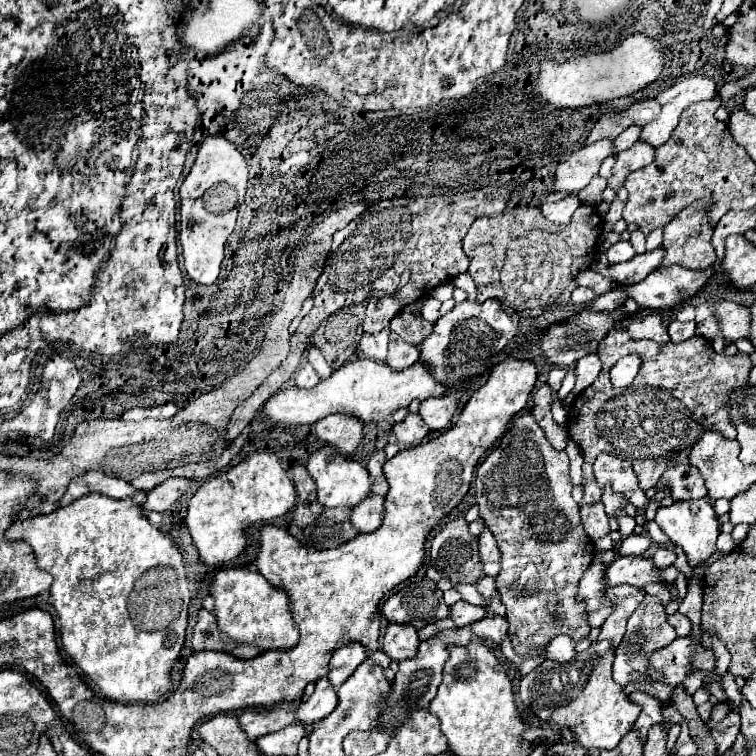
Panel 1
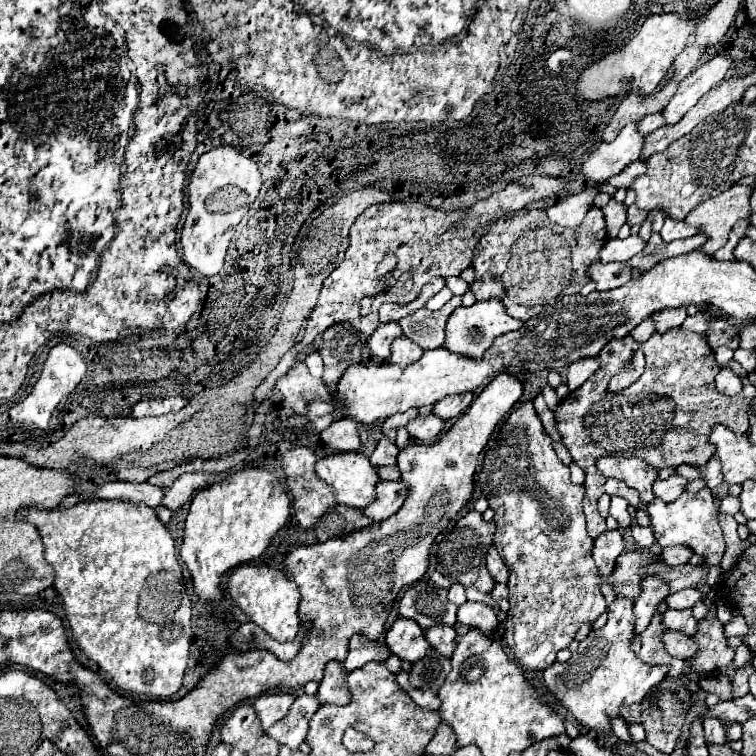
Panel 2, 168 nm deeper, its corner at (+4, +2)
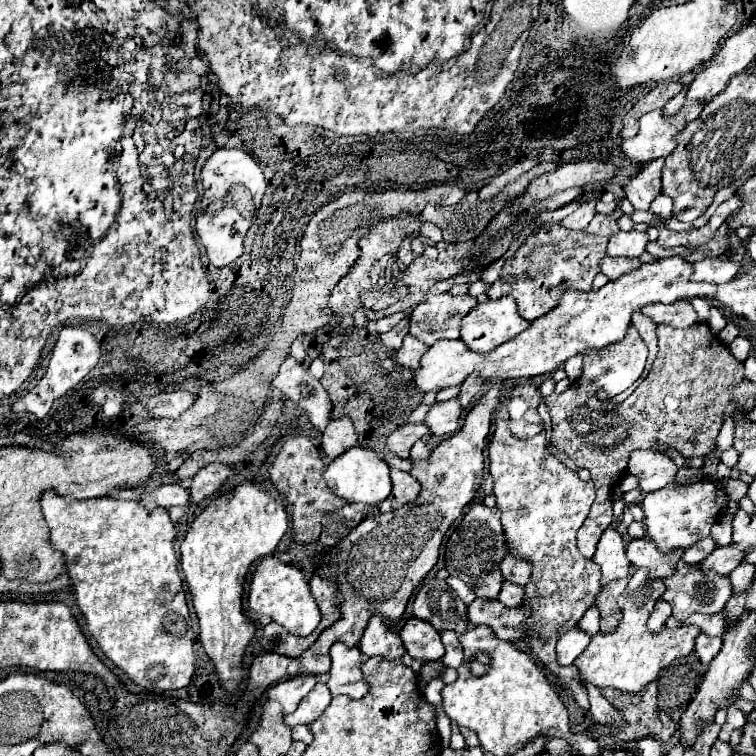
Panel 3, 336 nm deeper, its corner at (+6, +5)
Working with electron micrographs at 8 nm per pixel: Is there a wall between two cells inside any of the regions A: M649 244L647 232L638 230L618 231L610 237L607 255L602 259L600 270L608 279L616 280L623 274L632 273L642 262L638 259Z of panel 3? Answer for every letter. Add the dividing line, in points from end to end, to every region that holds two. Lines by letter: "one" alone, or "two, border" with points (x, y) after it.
A: two, border (607, 255), (622, 256), (637, 258)

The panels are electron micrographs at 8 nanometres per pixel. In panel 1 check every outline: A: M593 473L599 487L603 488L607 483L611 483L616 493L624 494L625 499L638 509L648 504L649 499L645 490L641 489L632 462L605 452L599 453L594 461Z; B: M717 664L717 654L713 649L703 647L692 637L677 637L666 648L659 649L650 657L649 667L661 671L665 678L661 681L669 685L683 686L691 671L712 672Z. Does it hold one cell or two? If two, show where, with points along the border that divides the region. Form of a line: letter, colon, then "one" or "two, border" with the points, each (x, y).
A: one
B: one

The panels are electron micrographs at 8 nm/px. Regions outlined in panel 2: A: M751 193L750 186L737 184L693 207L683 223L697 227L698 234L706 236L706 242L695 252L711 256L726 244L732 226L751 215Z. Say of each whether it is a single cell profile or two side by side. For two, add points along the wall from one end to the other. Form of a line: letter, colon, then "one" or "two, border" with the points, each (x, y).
A: one

